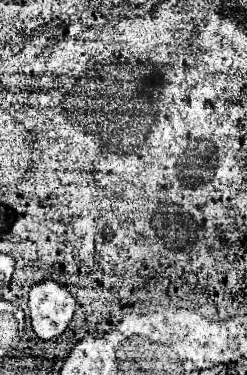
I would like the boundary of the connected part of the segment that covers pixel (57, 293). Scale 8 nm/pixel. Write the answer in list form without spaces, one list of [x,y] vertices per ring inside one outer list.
[[[39,281],[29,291],[31,325],[37,337],[49,341],[61,335],[77,307],[75,295],[57,281]]]

